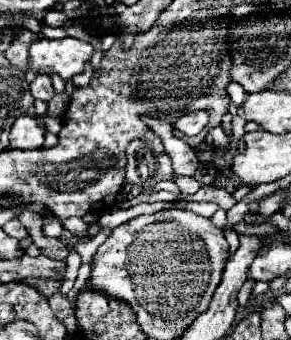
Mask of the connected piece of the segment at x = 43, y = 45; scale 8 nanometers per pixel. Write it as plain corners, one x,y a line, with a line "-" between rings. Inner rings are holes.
41,37
29,47
29,69
35,73
59,73
65,81
83,73
85,63
93,55
93,45
75,37
45,39

